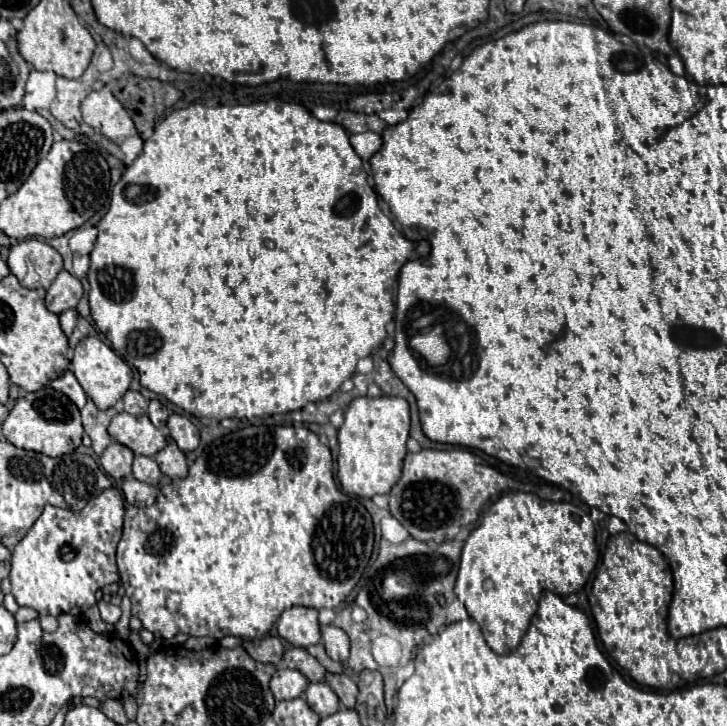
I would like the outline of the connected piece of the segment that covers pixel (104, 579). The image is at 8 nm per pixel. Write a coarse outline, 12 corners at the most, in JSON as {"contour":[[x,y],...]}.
{"contour":[[124,496],[46,506],[12,552],[16,602],[40,616],[120,580]]}

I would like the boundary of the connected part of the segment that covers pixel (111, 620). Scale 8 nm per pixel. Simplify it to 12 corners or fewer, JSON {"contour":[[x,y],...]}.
{"contour":[[98,602],[100,616],[108,624],[120,620],[120,608],[108,602]]}

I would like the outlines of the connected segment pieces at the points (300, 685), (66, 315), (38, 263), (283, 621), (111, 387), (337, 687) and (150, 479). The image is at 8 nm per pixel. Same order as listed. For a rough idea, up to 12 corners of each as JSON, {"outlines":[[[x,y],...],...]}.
{"outlines":[[[280,666],[270,680],[276,700],[304,694],[302,672]],[[74,308],[60,314],[60,324],[66,336],[72,334],[78,320]],[[38,238],[10,246],[10,272],[26,288],[48,288],[62,256]],[[292,606],[278,634],[292,646],[320,642],[318,610]],[[98,336],[74,348],[70,370],[100,410],[132,382],[130,366]],[[326,672],[326,684],[342,704],[356,706],[358,686],[350,676]],[[134,456],[134,478],[158,486],[162,472],[154,458]]]}

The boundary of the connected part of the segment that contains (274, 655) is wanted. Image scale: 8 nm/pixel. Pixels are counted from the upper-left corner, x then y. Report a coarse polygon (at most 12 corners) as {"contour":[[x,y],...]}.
{"contour":[[280,638],[244,640],[242,648],[258,662],[280,664]]}

